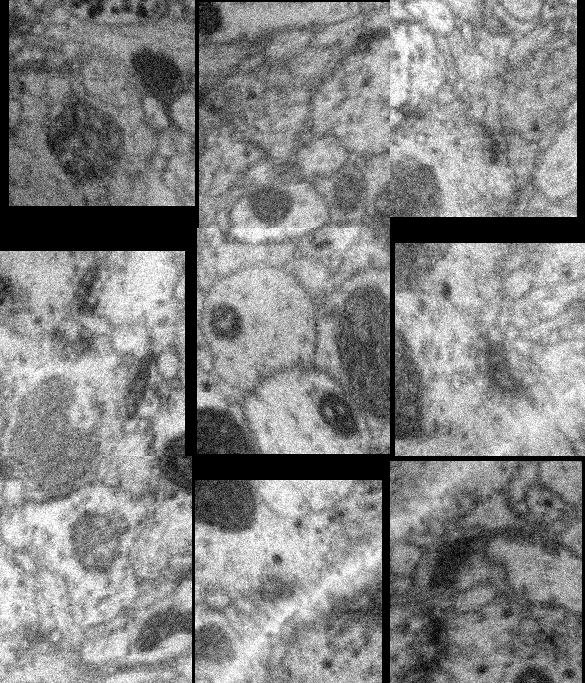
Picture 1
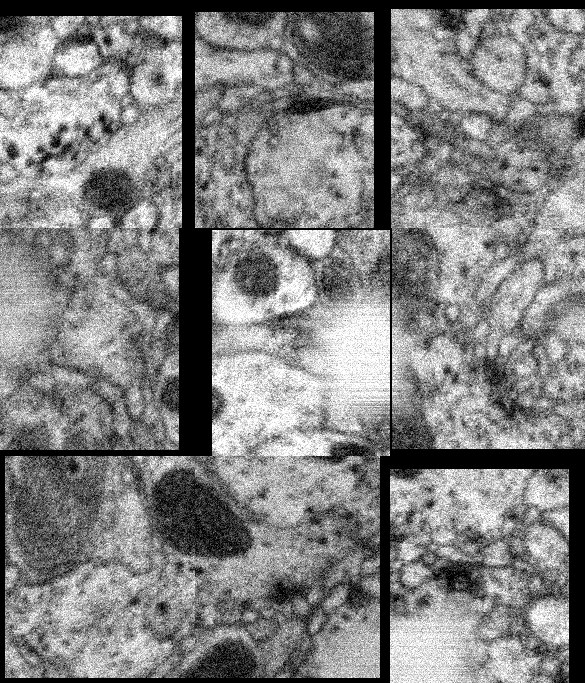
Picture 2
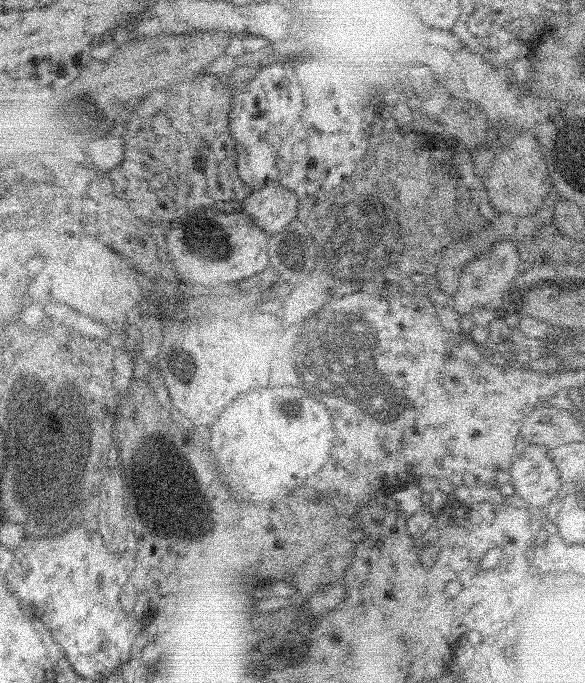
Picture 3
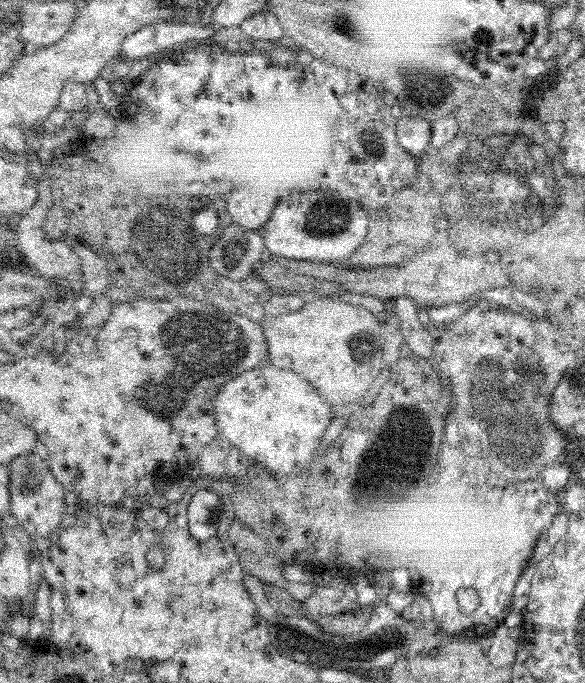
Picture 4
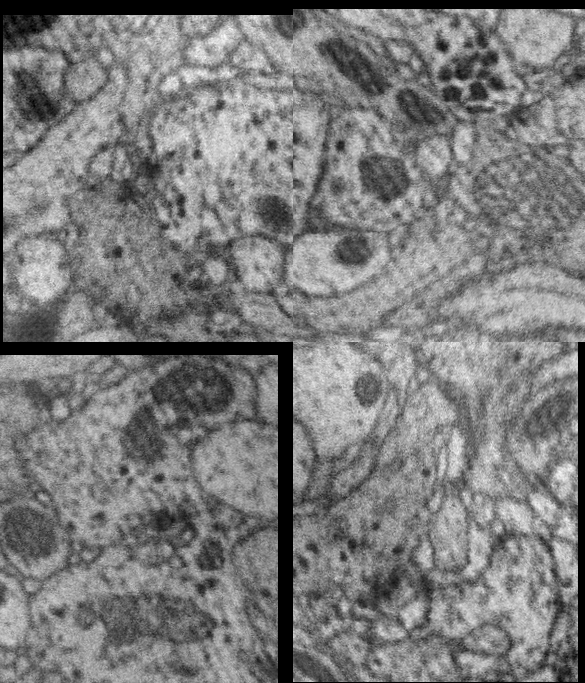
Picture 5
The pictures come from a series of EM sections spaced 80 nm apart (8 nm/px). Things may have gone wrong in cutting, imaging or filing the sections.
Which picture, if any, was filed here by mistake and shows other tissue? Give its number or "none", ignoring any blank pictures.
none

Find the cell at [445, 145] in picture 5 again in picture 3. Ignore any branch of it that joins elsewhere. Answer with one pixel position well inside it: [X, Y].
[104, 152]

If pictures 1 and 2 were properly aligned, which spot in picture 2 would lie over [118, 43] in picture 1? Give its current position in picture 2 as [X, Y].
[69, 177]

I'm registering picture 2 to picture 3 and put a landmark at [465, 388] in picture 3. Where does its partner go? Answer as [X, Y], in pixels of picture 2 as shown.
[496, 430]

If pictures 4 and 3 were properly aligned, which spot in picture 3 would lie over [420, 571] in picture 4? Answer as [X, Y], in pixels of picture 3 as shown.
[145, 601]

